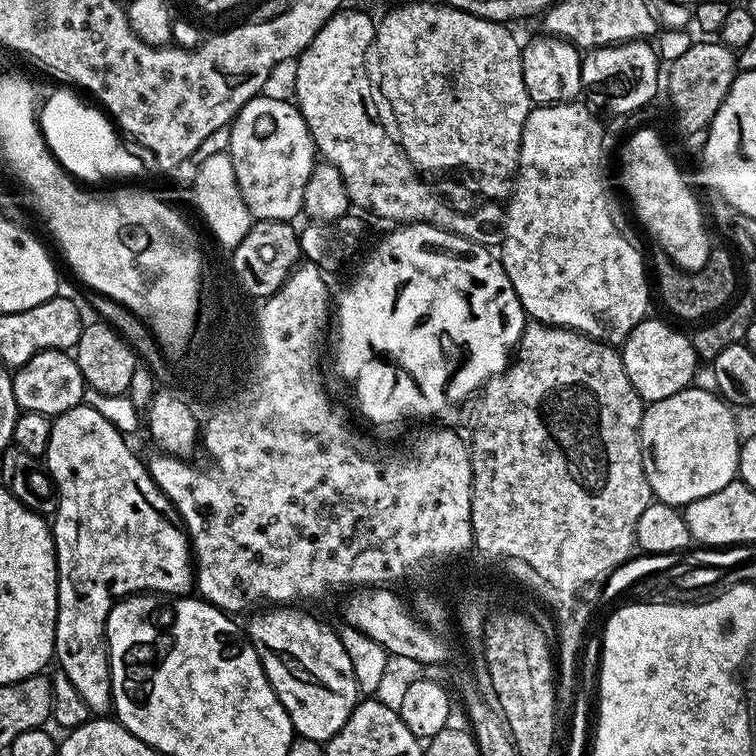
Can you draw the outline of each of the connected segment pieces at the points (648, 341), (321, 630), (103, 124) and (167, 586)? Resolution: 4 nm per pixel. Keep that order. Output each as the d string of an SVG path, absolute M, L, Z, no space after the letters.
M645 318L625 338L622 345L624 369L640 395L641 400L651 402L670 398L693 383L692 375L696 372L698 357L691 339L683 336L676 328L671 328L664 320Z
M268 606L265 612L260 612L252 621L249 622L248 628L246 624L246 635L248 641L254 646L254 650L258 654L258 658L262 662L264 667L264 673L266 678L270 682L270 686L276 692L276 696L282 702L282 706L286 710L286 714L290 718L294 732L296 736L305 736L311 740L318 740L321 742L327 742L332 739L333 736L338 735L342 730L342 726L347 722L348 715L356 709L358 703L358 691L356 686L356 680L354 676L354 669L350 664L350 657L346 654L345 647L342 646L342 642L339 641L337 633L331 628L328 629L326 625L320 620L315 620L308 612L303 612L303 607L300 606L288 606L292 608L272 608L276 606Z
M56 92L45 104L43 101L38 108L40 132L44 135L52 156L63 166L69 176L80 182L88 182L84 180L139 181L136 179L144 172L144 160L139 156L141 153L131 152L124 145L125 137L99 107L96 109L83 104L75 96L77 93L72 92Z
M81 403L78 406L74 406L70 410L66 410L61 416L55 417L52 420L52 429L50 430L50 446L48 447L48 455L46 457L46 467L48 470L48 475L52 477L52 483L56 486L56 495L58 497L56 502L56 510L54 513L54 519L51 521L50 527L52 530L52 541L56 547L56 573L60 581L58 582L58 614L56 615L56 655L54 657L55 663L58 665L60 663L59 671L66 678L70 678L70 682L74 685L74 690L78 690L78 694L82 694L82 702L86 702L89 713L92 714L108 714L113 711L112 706L112 675L110 674L110 666L108 665L108 641L104 639L104 627L108 621L108 615L112 609L112 605L117 600L124 599L125 596L130 596L133 594L163 594L168 598L175 598L178 596L183 596L185 594L191 593L194 588L194 552L189 545L188 533L184 530L183 527L174 519L173 513L170 511L170 503L167 497L165 496L163 490L159 488L152 481L152 477L149 476L149 471L146 467L145 461L142 459L139 460L138 457L132 453L132 448L127 444L125 433L119 432L113 424L106 422L106 418L102 418L102 414L98 414L98 410L94 410L88 404Z

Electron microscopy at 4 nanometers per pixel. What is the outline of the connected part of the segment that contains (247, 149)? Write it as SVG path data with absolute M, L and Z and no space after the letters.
M268 95L255 96L242 106L230 125L226 148L233 158L237 186L253 217L292 222L300 211L305 211L304 192L318 163L318 153L295 103L287 104Z

